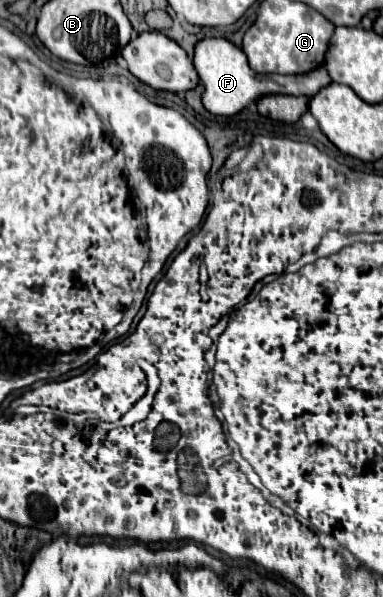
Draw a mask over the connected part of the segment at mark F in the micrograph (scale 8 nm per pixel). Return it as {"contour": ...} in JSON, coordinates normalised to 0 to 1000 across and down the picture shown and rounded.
{"contour":[[[556,62],[556,65],[530,65],[509,79],[509,116],[525,129],[525,139],[535,142],[530,152],[530,176],[546,189],[556,193],[582,193],[582,196],[608,196],[629,189],[645,176],[676,169],[692,159],[796,159],[817,162],[828,159],[843,146],[864,142],[859,122],[838,112],[822,119],[807,119],[796,126],[676,126],[661,122],[661,116],[645,106],[640,89],[598,72],[593,65]]]}

